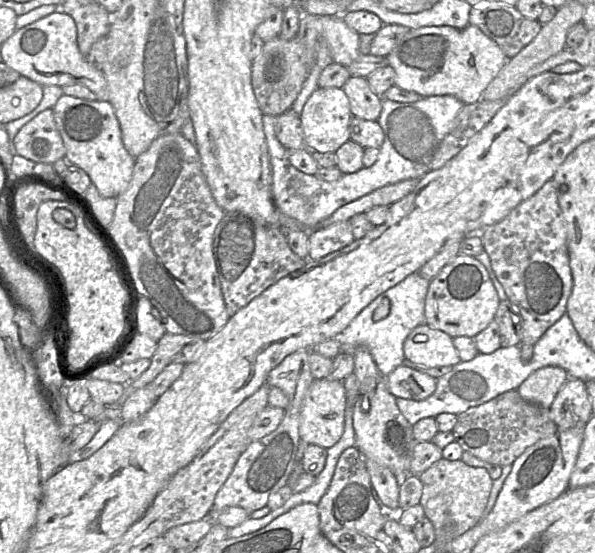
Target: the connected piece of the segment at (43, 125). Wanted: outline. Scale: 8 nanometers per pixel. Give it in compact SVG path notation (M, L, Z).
M47 108L26 123L16 134L17 155L35 163L53 164L66 155L57 129L53 108Z

